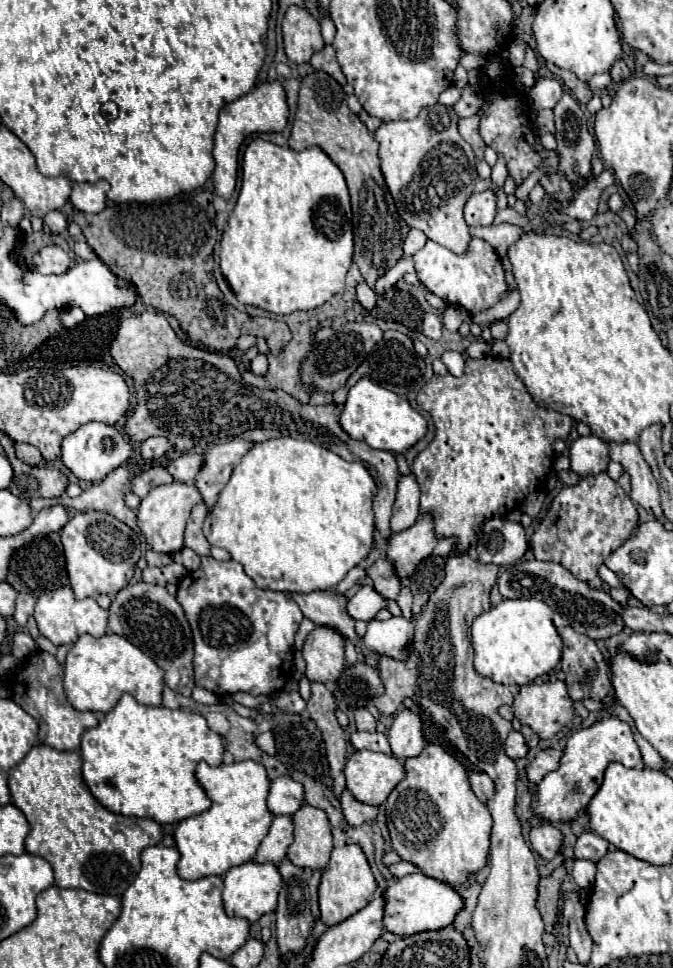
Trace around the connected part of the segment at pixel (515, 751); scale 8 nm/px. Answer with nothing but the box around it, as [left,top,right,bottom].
[506,731,528,759]

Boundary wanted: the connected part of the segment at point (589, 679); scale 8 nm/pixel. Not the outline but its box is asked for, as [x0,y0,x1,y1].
[558,627,612,701]

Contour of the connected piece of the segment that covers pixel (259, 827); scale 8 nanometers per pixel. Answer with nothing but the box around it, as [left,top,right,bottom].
[174,761,274,879]

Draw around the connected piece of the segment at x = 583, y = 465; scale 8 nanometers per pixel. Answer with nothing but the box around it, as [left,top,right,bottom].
[570,435,610,477]

